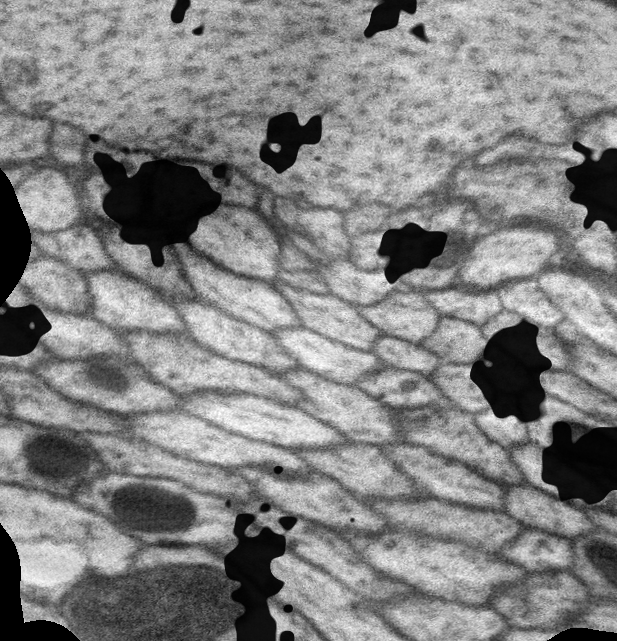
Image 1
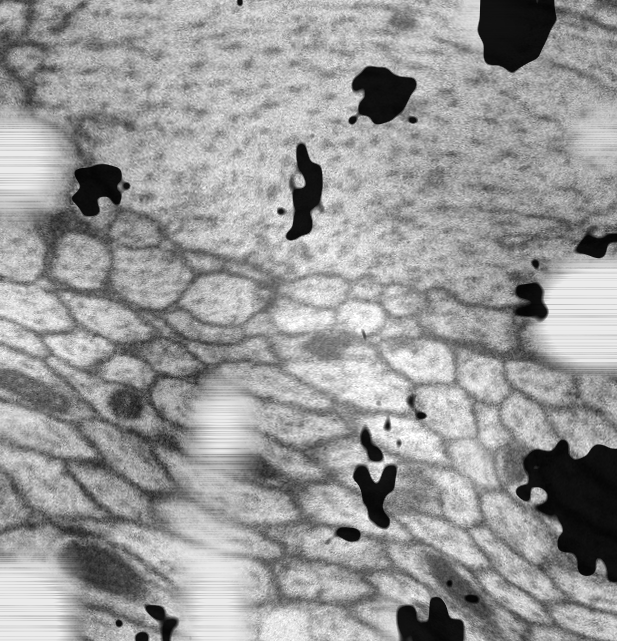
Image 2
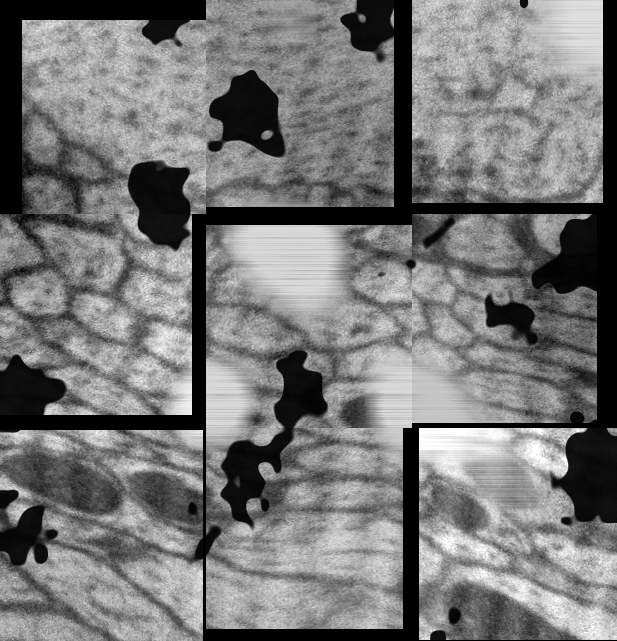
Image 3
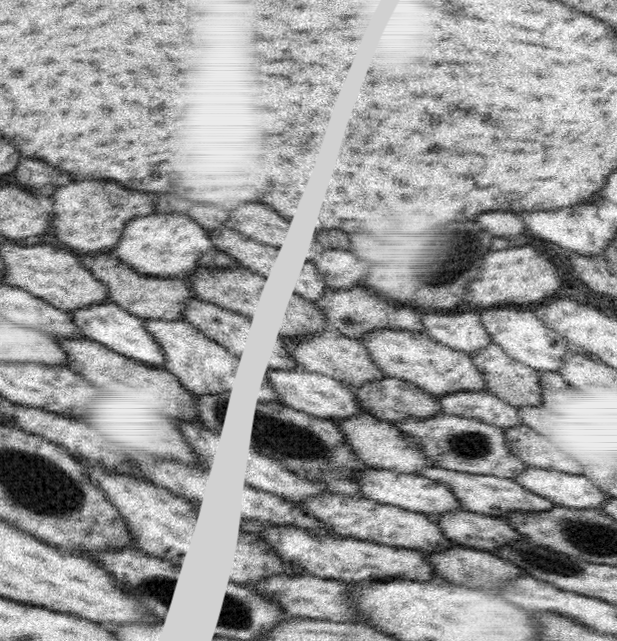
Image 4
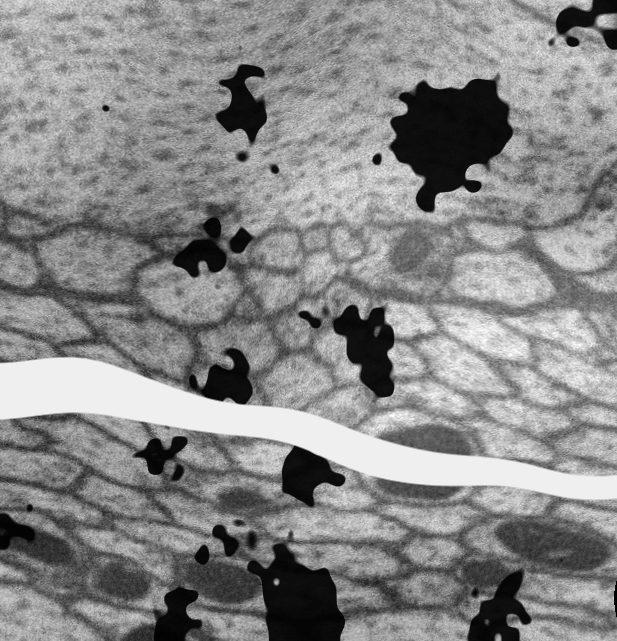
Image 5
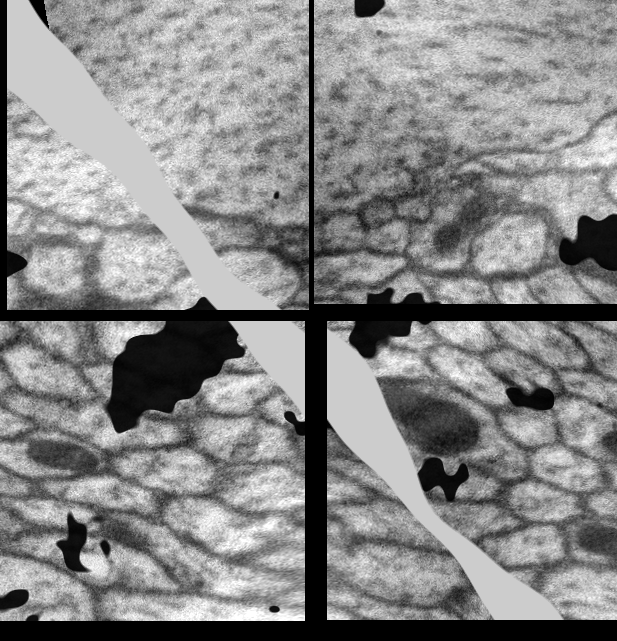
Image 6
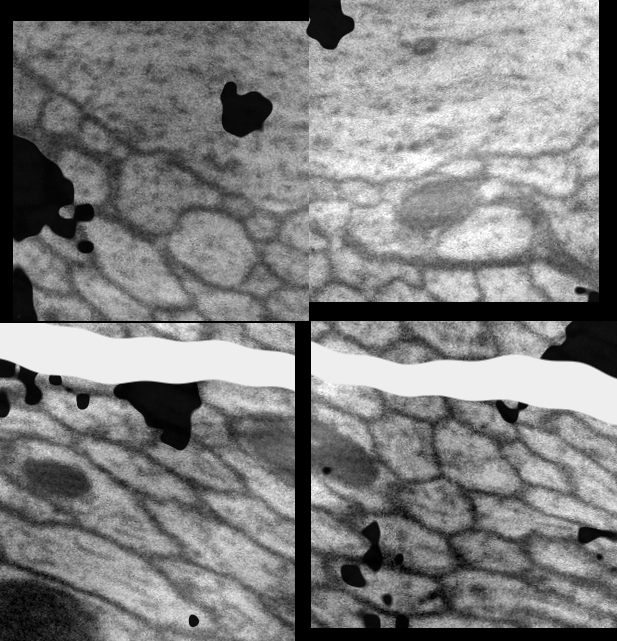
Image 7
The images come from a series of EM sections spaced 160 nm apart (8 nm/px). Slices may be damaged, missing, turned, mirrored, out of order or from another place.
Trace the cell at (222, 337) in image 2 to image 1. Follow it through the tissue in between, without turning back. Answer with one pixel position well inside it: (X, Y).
(408, 316)

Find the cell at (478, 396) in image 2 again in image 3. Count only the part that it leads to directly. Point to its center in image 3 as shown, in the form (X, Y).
(426, 280)

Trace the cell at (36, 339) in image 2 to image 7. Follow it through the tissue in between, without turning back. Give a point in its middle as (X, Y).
(115, 305)

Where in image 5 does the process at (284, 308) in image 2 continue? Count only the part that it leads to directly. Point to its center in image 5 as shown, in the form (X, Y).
(273, 291)

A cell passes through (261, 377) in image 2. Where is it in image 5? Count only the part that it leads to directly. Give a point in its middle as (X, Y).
(294, 384)

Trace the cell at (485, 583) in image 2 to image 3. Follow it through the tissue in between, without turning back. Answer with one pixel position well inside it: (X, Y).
(544, 459)

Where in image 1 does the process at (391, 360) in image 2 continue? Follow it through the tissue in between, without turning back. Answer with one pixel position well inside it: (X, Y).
(523, 297)

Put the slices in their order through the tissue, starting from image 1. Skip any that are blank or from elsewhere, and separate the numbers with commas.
1, 6, 7, 4, 5, 3, 2

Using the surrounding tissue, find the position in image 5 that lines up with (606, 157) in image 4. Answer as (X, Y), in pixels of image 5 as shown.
(567, 164)

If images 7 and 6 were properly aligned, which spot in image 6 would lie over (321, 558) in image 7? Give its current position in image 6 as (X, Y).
(407, 544)

